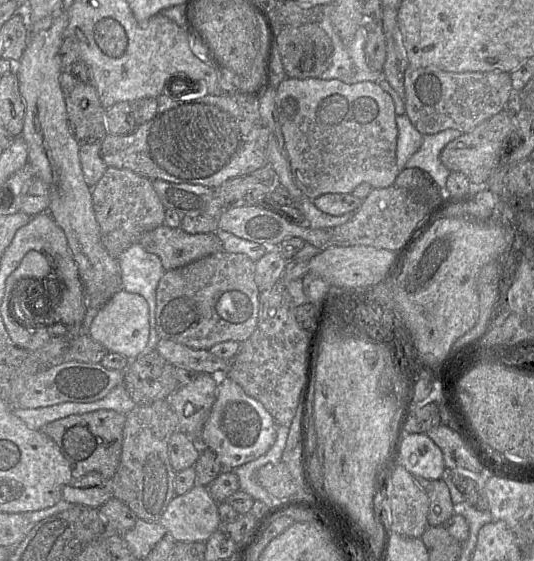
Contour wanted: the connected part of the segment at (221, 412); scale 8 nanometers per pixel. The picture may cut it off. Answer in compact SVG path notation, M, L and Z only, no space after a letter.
M223 376L217 382L216 400L203 426L200 447L212 450L224 470L235 470L270 449L276 439L276 427L277 423L259 401L248 396L236 382Z

